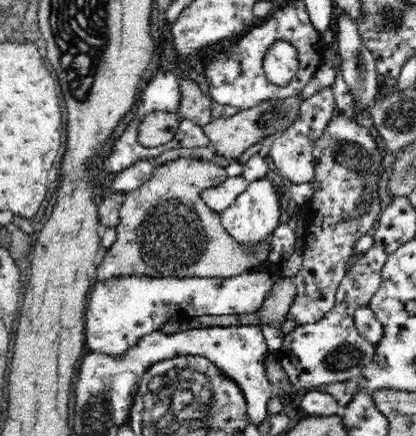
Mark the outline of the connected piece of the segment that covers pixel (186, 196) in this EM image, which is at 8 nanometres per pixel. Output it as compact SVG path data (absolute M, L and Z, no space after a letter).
M191 155L189 157L179 157L175 160L167 161L165 164L158 165L153 172L153 175L142 185L139 186L135 191L129 192L122 203L121 210L119 211L119 224L115 226L116 231L116 242L104 252L101 256L99 263L93 269L92 275L94 281L103 281L106 279L111 279L112 277L130 276L130 275L144 275L154 278L186 278L186 277L198 277L198 278L228 278L235 277L244 273L270 273L274 277L280 278L283 263L274 264L269 261L269 252L271 241L270 238L254 248L245 248L241 246L239 242L235 241L233 236L223 227L221 224L220 213L216 213L214 210L210 209L209 206L204 202L201 197L201 192L207 188L221 185L229 175L225 172L224 167L220 167L216 163L212 163L208 160L203 160L202 158L193 158Z

